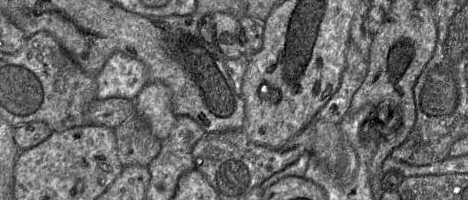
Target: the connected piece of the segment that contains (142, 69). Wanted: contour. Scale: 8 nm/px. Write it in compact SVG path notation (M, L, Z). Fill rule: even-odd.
M122 52L113 53L95 77L98 100L116 97L134 101L149 82L145 65Z

